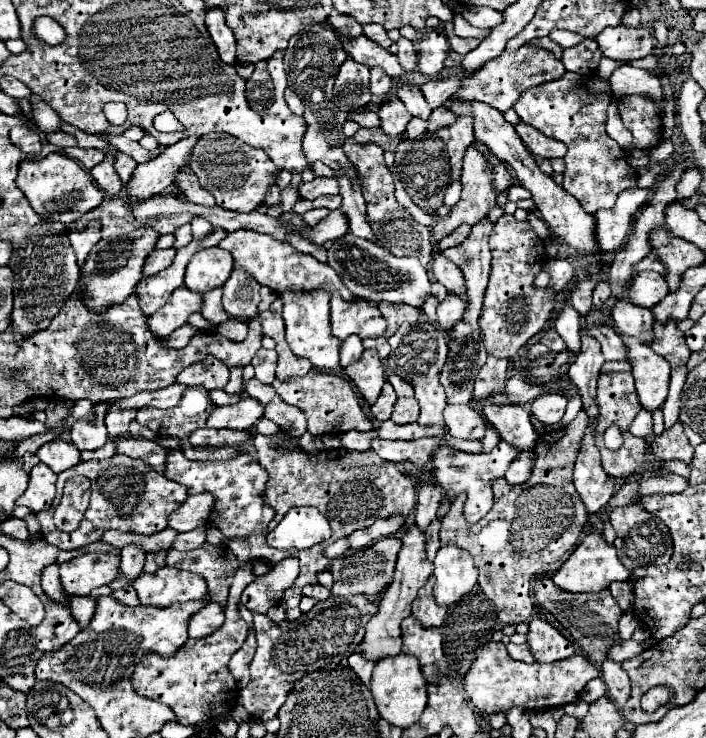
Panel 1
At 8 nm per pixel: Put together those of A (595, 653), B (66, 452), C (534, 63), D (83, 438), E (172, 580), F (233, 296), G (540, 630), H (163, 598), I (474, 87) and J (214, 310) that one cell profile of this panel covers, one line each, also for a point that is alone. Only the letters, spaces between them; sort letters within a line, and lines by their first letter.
A
B
C I
D
E H
F
G
J

